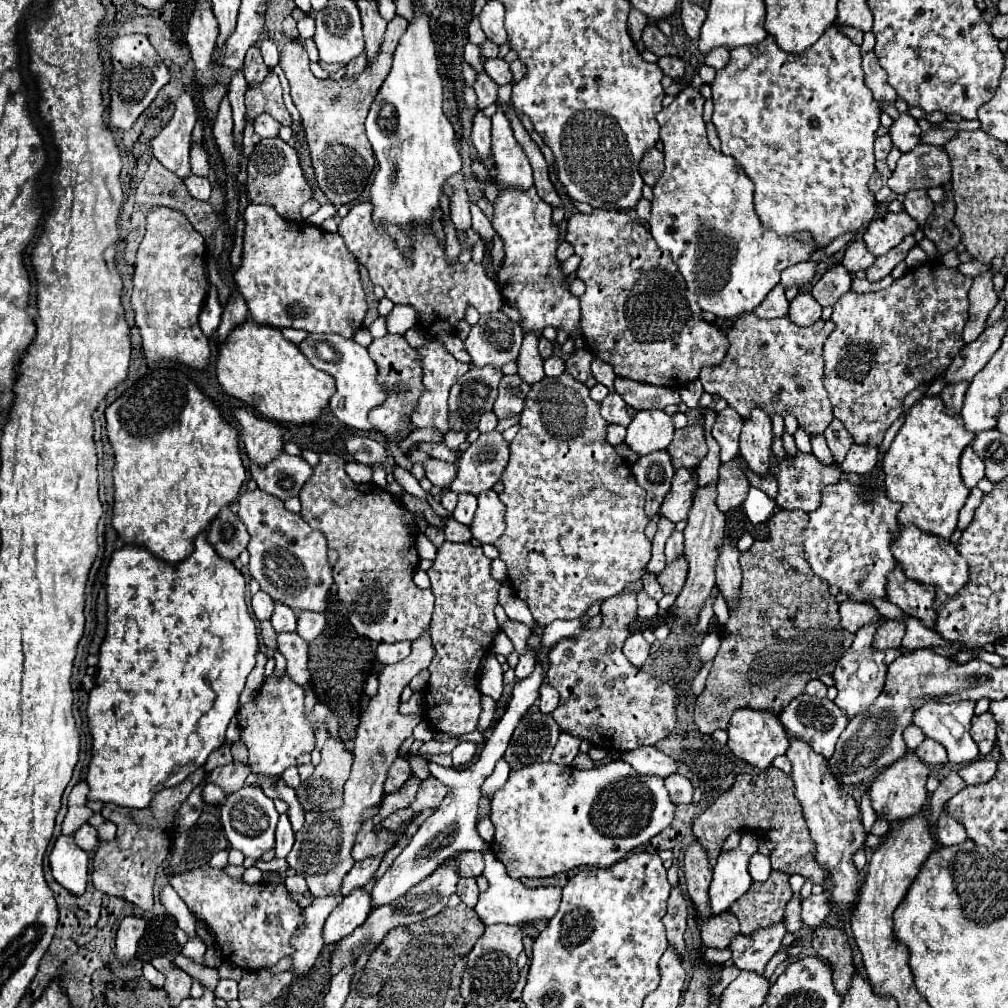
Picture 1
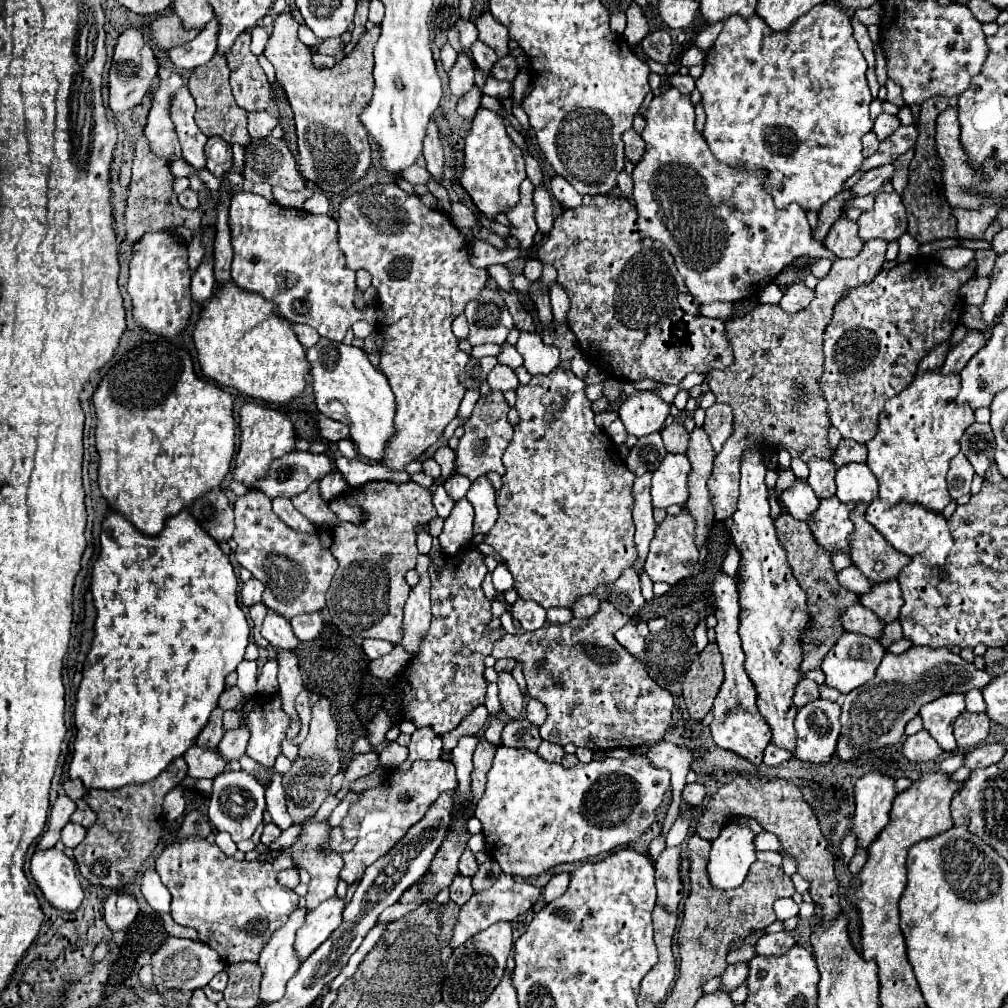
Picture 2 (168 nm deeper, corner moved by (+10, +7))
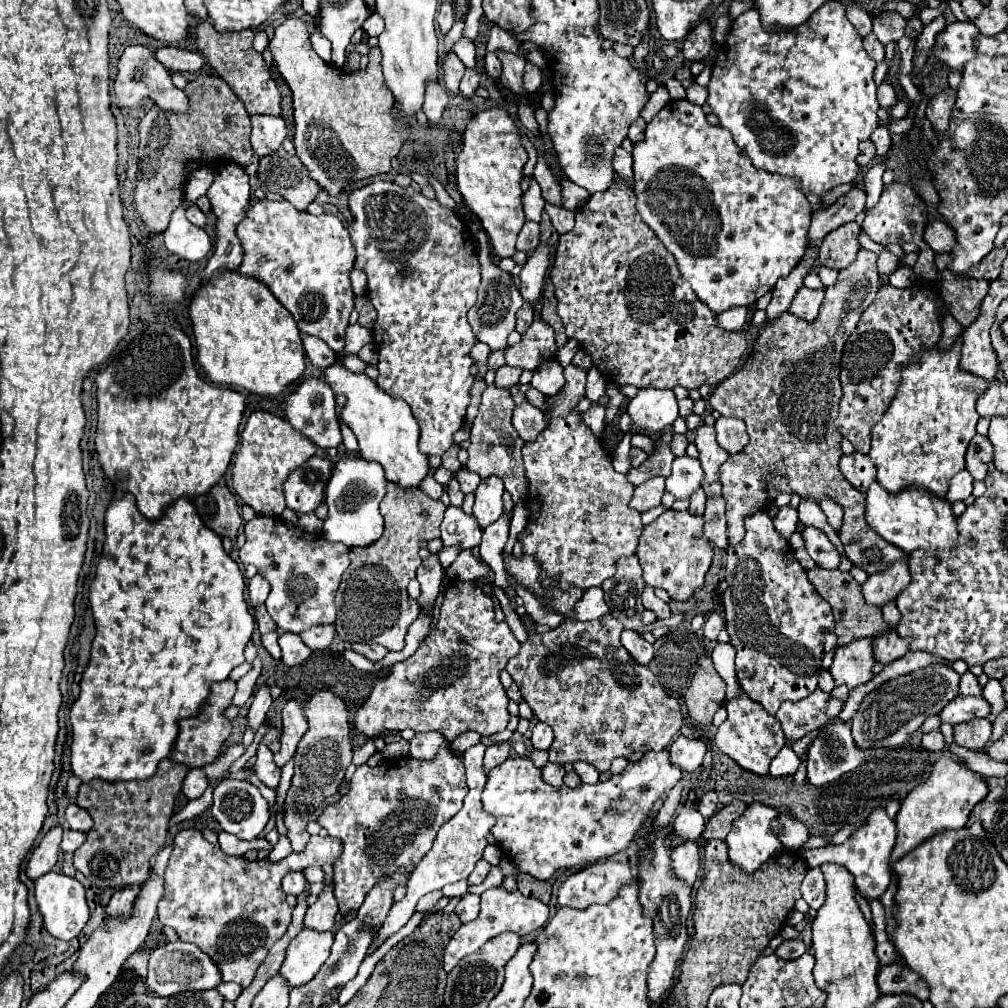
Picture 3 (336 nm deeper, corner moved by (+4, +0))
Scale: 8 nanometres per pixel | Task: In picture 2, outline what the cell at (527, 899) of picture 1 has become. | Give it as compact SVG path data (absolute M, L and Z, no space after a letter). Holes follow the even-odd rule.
M562 872L562 874L556 874L552 876L552 880L546 884L544 888L544 898L546 902L562 896L566 890L568 890L568 884L570 884L570 874L568 872Z

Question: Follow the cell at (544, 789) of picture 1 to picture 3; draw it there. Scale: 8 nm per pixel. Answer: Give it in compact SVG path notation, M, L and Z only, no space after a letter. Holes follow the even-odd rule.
M648 751L640 761L630 763L620 775L612 775L606 781L598 781L596 785L580 783L574 789L566 785L556 789L544 783L540 769L532 763L530 757L506 759L498 769L492 769L488 773L488 781L482 793L484 811L496 819L490 833L494 835L496 845L504 851L504 857L516 865L516 871L504 877L502 885L506 885L508 889L516 887L516 879L524 873L536 879L550 879L558 869L584 867L584 863L590 865L596 861L604 861L624 851L634 841L646 819L652 815L654 805L664 797L666 791L670 791L678 783L680 777L682 771L670 765L668 751Z

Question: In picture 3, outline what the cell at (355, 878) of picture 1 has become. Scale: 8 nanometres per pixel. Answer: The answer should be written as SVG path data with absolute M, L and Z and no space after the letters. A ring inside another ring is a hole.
M440 749L432 761L402 757L378 767L360 765L348 793L338 803L324 807L318 817L328 835L344 843L344 853L334 863L334 895L340 913L358 909L382 875L390 875L398 867L416 867L434 845L438 829L462 809L464 797L464 763L452 749Z

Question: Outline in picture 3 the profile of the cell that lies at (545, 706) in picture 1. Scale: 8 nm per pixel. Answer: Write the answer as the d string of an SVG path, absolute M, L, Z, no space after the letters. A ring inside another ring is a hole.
M538 721L538 723L534 725L534 729L532 729L532 737L530 737L532 745L534 745L536 749L548 749L550 743L552 743L552 739L554 739L552 727L548 727L546 723Z

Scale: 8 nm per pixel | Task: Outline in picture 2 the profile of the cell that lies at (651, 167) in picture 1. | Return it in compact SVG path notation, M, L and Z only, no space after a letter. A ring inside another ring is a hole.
M630 128L628 132L624 132L624 146L626 146L626 156L628 156L634 164L642 158L644 148L646 148L642 136L640 136L634 128Z

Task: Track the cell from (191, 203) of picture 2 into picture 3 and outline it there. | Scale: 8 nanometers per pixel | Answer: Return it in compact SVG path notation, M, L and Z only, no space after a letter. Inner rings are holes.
M190 205L190 207L186 209L186 217L190 219L190 223L194 223L194 225L198 225L198 227L204 227L204 225L206 225L206 215L200 211L198 205Z

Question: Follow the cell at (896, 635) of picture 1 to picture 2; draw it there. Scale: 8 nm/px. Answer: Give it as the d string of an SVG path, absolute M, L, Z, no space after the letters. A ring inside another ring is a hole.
M888 580L888 584L872 584L872 588L860 596L860 604L878 614L884 624L892 622L898 618L904 604L898 580Z

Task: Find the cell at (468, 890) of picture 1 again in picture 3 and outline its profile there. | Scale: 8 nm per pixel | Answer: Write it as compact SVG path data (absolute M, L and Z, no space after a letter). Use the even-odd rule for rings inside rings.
M464 893L454 909L454 913L460 917L462 923L476 919L478 911L480 911L480 895L474 895L474 893Z

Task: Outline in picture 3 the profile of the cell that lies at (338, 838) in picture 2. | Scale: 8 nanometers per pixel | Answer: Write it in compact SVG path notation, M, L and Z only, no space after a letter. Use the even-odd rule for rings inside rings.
M184 829L184 831L180 831L180 833L174 837L174 851L172 851L172 855L170 855L170 861L168 861L168 867L166 867L166 875L164 875L164 889L166 889L166 893L164 893L164 897L160 899L160 903L158 903L158 919L160 919L164 925L170 925L170 927L178 933L178 937L180 937L182 941L194 943L194 945L198 945L202 951L210 953L212 959L218 959L218 965L222 967L222 981L234 981L234 983L238 983L238 985L242 985L242 987L248 987L250 981L252 981L254 975L256 975L258 965L268 957L270 947L288 931L290 921L292 921L292 911L294 911L294 907L296 907L297 900L295 896L287 895L282 891L282 885L280 885L282 877L284 877L286 873L290 873L290 871L304 871L306 867L312 867L312 865L322 867L324 863L336 863L336 859L338 859L340 855L342 855L342 841L340 841L340 839L312 835L310 841L308 841L308 845L306 845L306 849L300 851L300 853L290 853L288 857L284 857L284 859L280 859L280 861L276 861L276 863L272 863L272 861L252 861L252 863L250 863L250 861L244 859L244 857L224 855L222 849L220 849L218 845L206 841L204 835L202 835L198 829Z

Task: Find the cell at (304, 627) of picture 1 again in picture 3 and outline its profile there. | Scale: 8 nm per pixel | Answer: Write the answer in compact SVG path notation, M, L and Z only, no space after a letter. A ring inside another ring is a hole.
M314 625L306 631L302 631L300 637L312 651L322 651L322 649L330 647L330 643L334 639L334 627L332 625Z

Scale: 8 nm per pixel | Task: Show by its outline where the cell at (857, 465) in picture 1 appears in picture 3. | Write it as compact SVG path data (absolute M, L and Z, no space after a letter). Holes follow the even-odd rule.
M852 453L840 457L840 471L842 475L862 493L876 481L876 467L864 453Z

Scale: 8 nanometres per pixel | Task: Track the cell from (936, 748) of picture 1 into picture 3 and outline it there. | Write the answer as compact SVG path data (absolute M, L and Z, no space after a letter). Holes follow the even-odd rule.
M930 731L930 733L924 733L922 737L922 747L928 749L928 751L936 751L940 753L944 749L944 737L940 731Z

